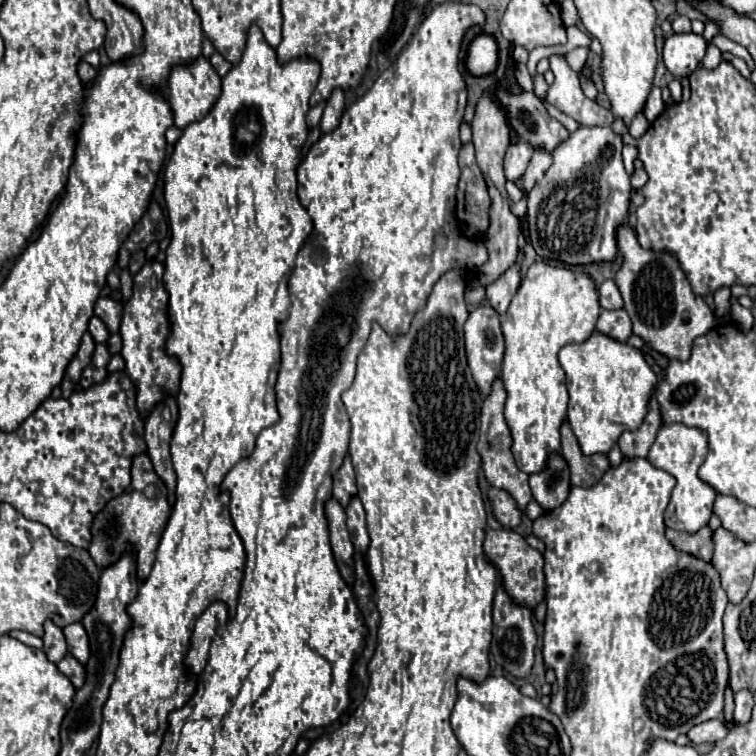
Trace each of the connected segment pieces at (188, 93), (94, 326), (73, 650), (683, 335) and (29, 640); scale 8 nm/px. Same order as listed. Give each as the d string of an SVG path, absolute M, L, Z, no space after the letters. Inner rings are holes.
M198 57L190 65L174 67L168 81L168 101L174 111L174 125L178 129L184 129L188 123L194 123L206 117L206 113L212 109L212 105L220 97L220 87L222 87L222 79L212 69L210 61L204 57Z
M92 317L92 319L90 319L88 331L90 331L90 335L94 337L96 343L106 343L106 339L108 339L108 329L106 329L106 325L104 325L98 317Z
M80 623L68 625L68 627L64 627L64 637L66 637L66 643L68 643L68 653L76 661L86 663L88 657L90 657L90 647L88 647L88 635L86 635L84 627Z
M624 225L618 231L618 247L624 255L624 265L616 273L616 285L624 299L624 309L632 319L632 333L666 359L688 361L696 337L714 327L714 313L702 297L694 295L682 269L670 255L656 255L638 245L636 233Z
M11 631L8 633L11 637L20 640L24 644L34 647L36 649L42 649L43 648L43 641L42 638L36 637L35 635L32 635L31 633L26 633L24 631Z

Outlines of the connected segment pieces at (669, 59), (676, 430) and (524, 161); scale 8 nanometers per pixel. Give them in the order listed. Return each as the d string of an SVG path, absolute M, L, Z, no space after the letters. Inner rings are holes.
M674 33L664 43L664 65L674 77L690 77L706 53L706 39L694 33Z
M666 425L658 431L656 441L652 443L652 447L648 451L648 461L658 469L668 471L676 479L676 487L674 487L670 503L664 511L666 527L684 531L684 533L696 533L698 529L708 525L716 493L714 493L714 489L710 489L710 485L706 485L704 481L698 479L698 469L704 463L706 453L708 453L706 435L700 429L690 429L686 425Z
M526 143L510 145L508 151L506 151L506 157L504 157L504 175L506 175L506 179L516 183L524 175L532 155L534 155L534 151Z

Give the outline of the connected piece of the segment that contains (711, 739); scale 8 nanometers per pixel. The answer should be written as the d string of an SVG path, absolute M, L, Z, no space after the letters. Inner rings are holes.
M710 719L700 725L694 725L688 731L688 739L690 739L690 743L716 743L722 737L726 737L726 733L728 733L728 729L722 725L720 719Z

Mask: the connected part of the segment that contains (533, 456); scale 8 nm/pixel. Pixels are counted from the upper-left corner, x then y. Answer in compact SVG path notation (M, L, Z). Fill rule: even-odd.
M536 261L502 319L506 339L500 375L506 389L504 419L510 429L516 465L528 475L542 473L548 467L550 455L560 451L560 427L566 421L568 391L566 375L558 363L558 351L568 343L586 341L594 333L598 315L598 293L586 273Z

